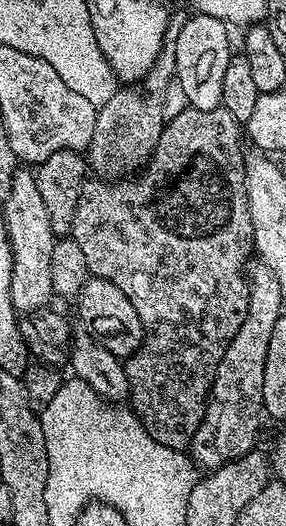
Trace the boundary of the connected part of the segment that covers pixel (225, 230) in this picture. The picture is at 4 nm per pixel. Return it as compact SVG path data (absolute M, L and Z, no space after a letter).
M184 108L181 114L174 114L165 121L164 131L160 134L158 144L152 153L152 159L139 173L129 177L132 178L129 182L112 182L113 180L105 180L95 176L85 180L80 189L80 199L78 200L78 208L74 212L74 224L70 236L78 244L78 248L82 248L83 265L86 270L88 266L89 270L87 270L87 273L118 284L118 288L122 288L122 292L126 292L126 300L130 300L130 304L134 304L134 308L144 325L142 344L124 362L132 413L136 415L140 425L146 428L146 432L150 436L154 436L154 440L158 440L158 444L166 444L166 448L171 450L187 451L191 447L194 432L198 432L198 428L204 419L204 409L208 407L208 399L212 392L212 381L216 375L216 365L222 360L226 348L236 338L238 328L242 328L242 320L246 320L249 284L246 271L250 266L248 257L253 257L254 247L252 244L250 208L248 207L248 197L244 187L244 160L246 154L245 151L240 151L241 122L234 120L234 116L230 116L230 112L226 112L222 108L219 110Z

